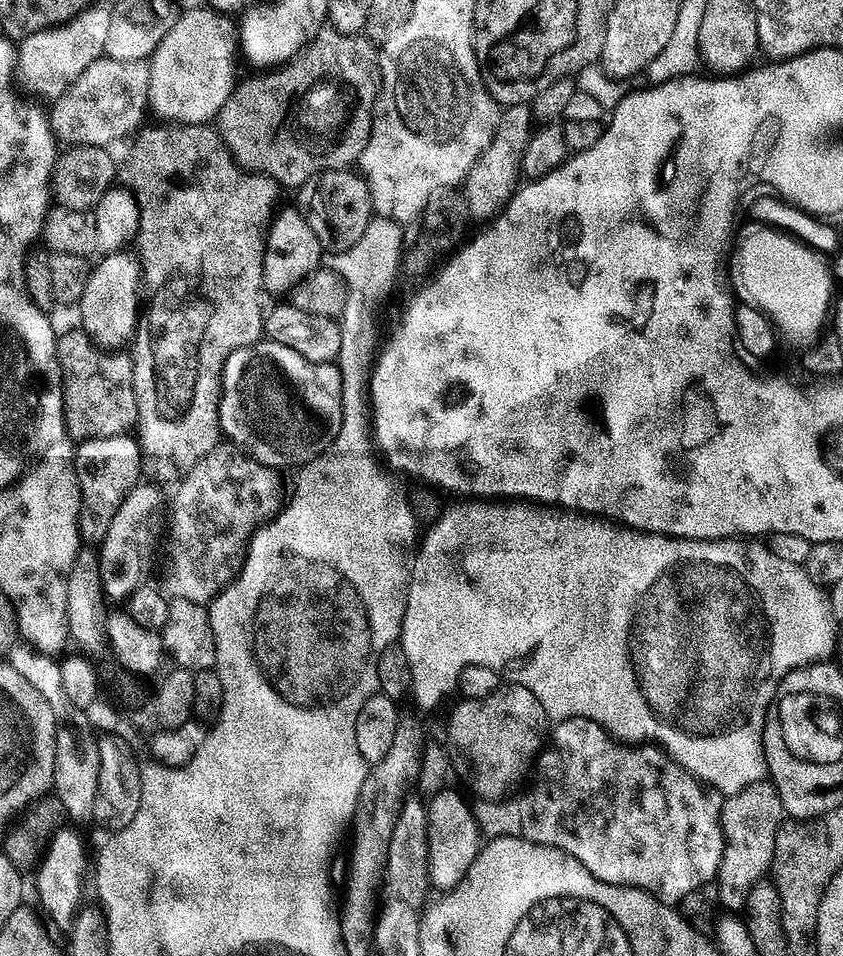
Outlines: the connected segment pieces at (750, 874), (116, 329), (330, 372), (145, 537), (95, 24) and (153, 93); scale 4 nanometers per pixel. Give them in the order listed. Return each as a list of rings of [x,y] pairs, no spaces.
[[[770,782],[752,784],[736,796],[723,801],[720,820],[724,830],[724,857],[716,871],[716,887],[721,907],[732,914],[747,909],[750,892],[760,880],[771,873],[774,858],[774,838],[786,813]]]
[[[131,251],[111,252],[108,256],[100,256],[97,264],[89,271],[86,290],[82,290],[82,298],[78,311],[84,321],[82,327],[96,342],[110,350],[116,350],[131,341],[136,335],[138,317],[142,311],[142,267],[141,262]]]
[[[267,338],[259,340],[230,354],[223,367],[219,400],[221,433],[233,447],[267,468],[285,470],[304,467],[333,444],[338,417],[344,413],[340,401],[343,381],[339,367],[333,363],[312,363],[288,346]]]
[[[141,482],[132,487],[130,494],[122,498],[122,506],[118,506],[118,514],[114,514],[106,538],[99,541],[100,581],[105,597],[123,601],[145,583],[144,556],[155,550],[156,539],[159,536],[161,539],[166,528],[166,496],[164,500],[163,494],[155,488],[157,485],[152,484]]]
[[[89,6],[62,24],[43,28],[24,37],[19,41],[16,54],[18,76],[23,85],[25,82],[32,91],[37,92],[34,93],[37,97],[61,96],[88,66],[104,56],[111,17],[112,12],[109,9]]]
[[[201,6],[181,14],[171,21],[168,33],[162,38],[151,59],[148,102],[151,109],[164,114],[167,121],[180,124],[206,124],[219,117],[222,106],[238,83],[236,52],[238,56],[238,28],[231,15],[215,12]]]

